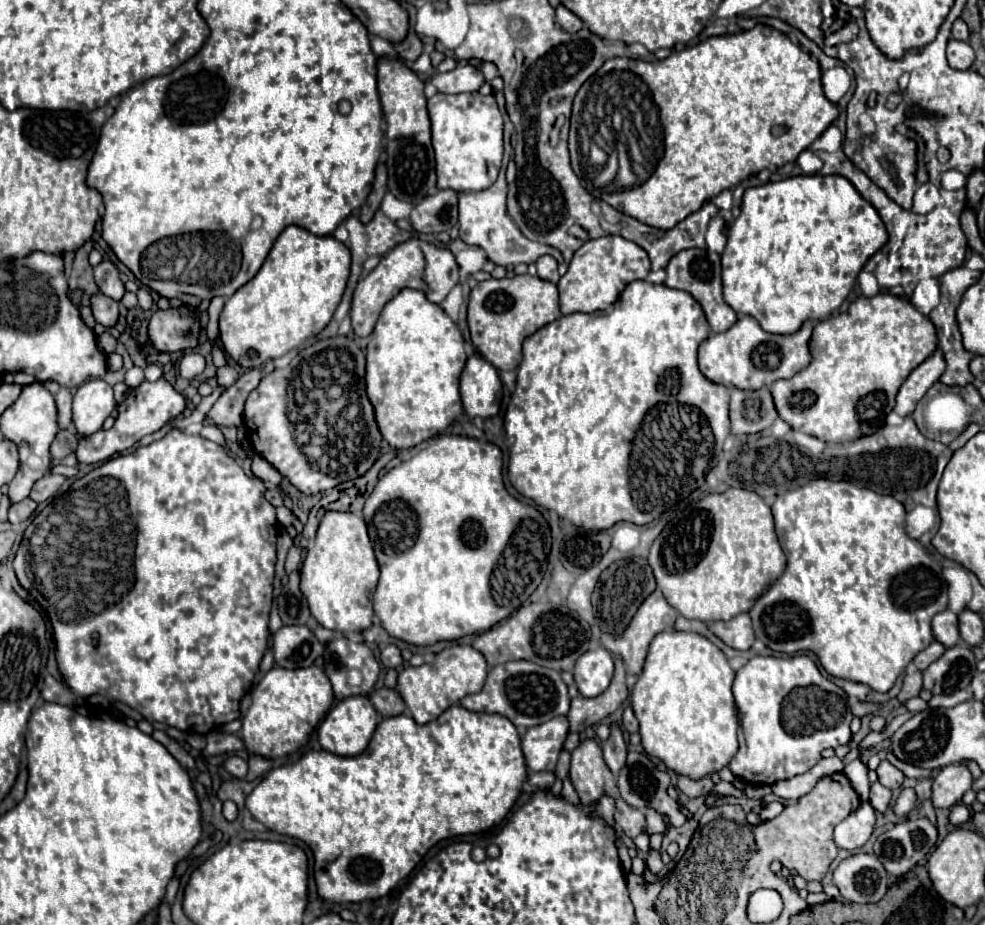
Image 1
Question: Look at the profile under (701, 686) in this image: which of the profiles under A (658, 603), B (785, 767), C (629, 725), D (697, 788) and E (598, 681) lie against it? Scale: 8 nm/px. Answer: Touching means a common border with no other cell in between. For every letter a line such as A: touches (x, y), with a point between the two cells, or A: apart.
A: touches (648, 650)
B: touches (736, 710)
C: touches (635, 717)
D: touches (692, 778)
E: apart

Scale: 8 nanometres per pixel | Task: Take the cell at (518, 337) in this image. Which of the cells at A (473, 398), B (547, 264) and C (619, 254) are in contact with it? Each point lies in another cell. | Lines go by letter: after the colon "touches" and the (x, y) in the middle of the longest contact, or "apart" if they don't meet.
A: touches (487, 360)
B: touches (545, 279)
C: touches (558, 298)

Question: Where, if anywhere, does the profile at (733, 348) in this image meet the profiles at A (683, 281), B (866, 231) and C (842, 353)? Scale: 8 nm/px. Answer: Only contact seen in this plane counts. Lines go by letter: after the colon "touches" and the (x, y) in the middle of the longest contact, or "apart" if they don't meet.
A: touches (727, 329)
B: touches (772, 332)
C: touches (804, 366)

